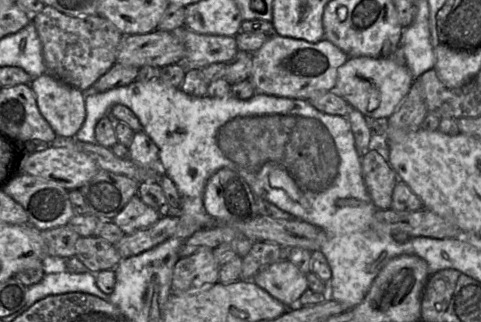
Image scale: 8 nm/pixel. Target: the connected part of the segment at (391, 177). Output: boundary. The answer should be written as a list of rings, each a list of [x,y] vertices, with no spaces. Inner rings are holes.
[[[366,150],[361,157],[362,175],[368,193],[378,209],[390,209],[398,176],[385,154]]]

